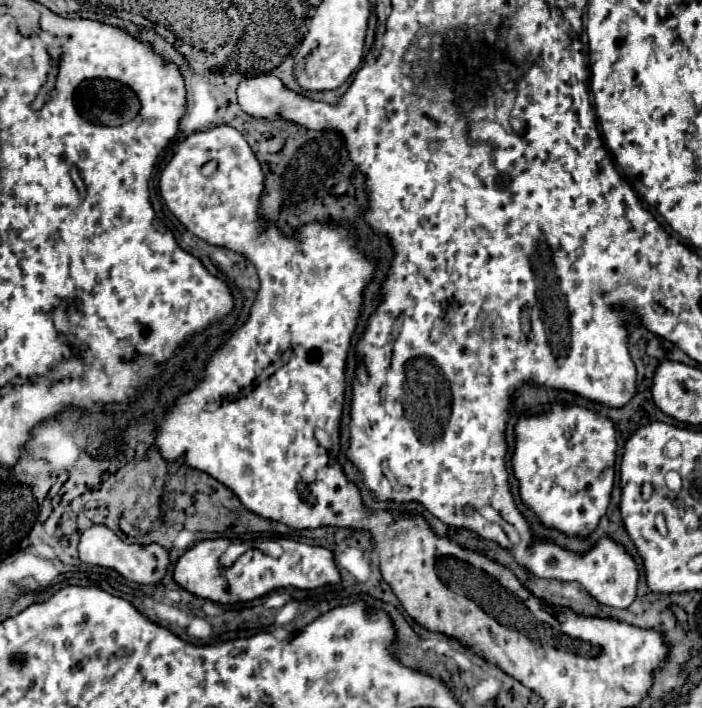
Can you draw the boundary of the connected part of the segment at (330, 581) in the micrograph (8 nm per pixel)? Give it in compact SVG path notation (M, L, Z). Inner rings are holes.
M208 539L192 545L178 561L174 569L174 581L186 589L188 593L200 597L200 599L210 599L216 603L234 603L234 601L252 601L258 597L264 597L276 589L318 589L324 585L338 585L342 583L342 575L336 567L334 553L326 547L312 547L300 541L292 539L280 539L284 547L284 555L280 559L272 559L270 555L258 551L258 549L248 549L244 555L236 559L236 565L230 569L220 567L220 557L228 549L230 539Z

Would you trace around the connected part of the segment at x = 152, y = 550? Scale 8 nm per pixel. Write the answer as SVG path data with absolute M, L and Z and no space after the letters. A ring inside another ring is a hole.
M94 525L82 533L78 542L78 555L84 563L100 565L106 569L118 571L122 577L142 583L142 585L154 585L160 583L160 579L166 573L166 567L170 563L168 551L162 545L128 545L120 541L108 527Z

